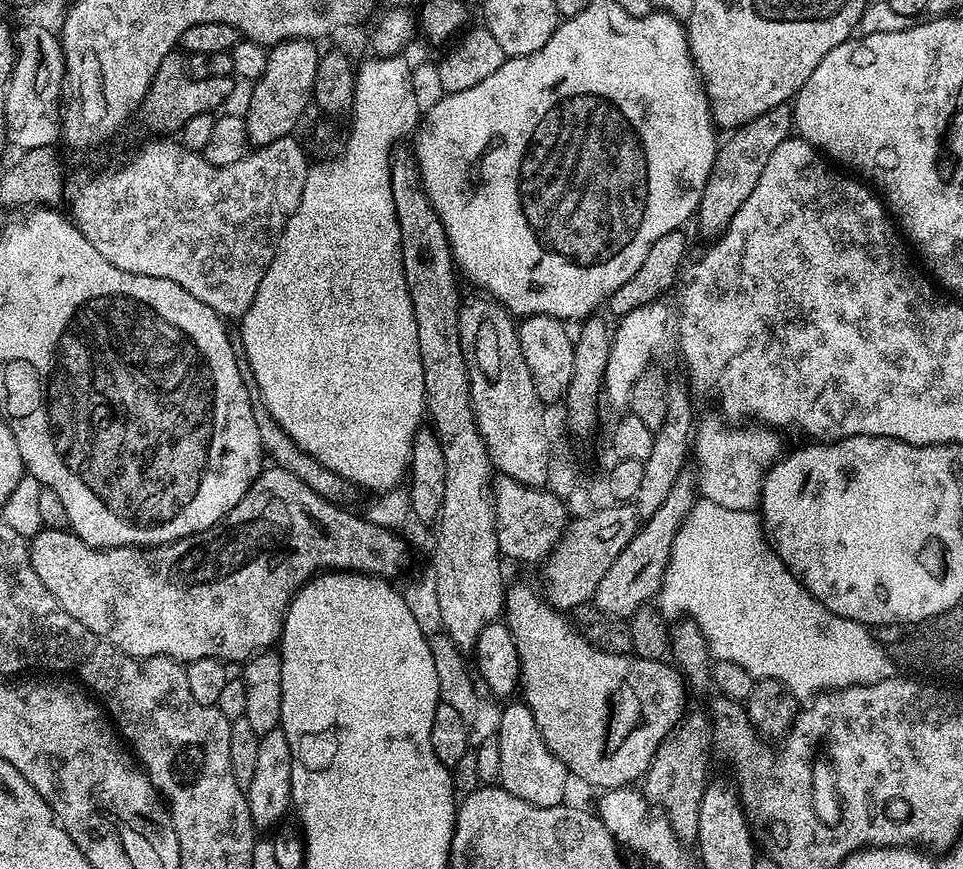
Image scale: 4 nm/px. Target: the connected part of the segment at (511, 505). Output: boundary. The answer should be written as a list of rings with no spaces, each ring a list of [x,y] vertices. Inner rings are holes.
[[[493,475],[492,507],[496,510],[496,537],[501,557],[539,565],[552,555],[568,528],[570,515],[565,501],[548,491],[547,487],[526,486],[513,476]]]

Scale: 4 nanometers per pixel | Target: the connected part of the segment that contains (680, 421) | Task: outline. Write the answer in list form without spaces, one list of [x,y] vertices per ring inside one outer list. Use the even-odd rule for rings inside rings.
[[[673,383],[666,398],[666,418],[654,438],[654,450],[644,459],[642,470],[642,486],[638,489],[634,507],[641,517],[654,514],[666,502],[670,490],[674,490],[674,482],[678,482],[678,474],[690,460],[690,449],[694,444],[694,419],[692,420],[692,400],[688,397],[689,389],[683,383]],[[688,391],[688,392],[687,392]]]

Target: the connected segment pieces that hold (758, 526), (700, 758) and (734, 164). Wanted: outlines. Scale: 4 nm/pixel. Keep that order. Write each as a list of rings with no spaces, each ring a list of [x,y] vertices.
[[[703,498],[697,499],[696,505],[690,510],[690,514],[680,524],[672,543],[666,574],[662,578],[662,586],[660,587],[658,607],[660,613],[666,618],[691,618],[698,626],[698,630],[702,630],[702,634],[708,643],[708,651],[716,660],[726,660],[734,662],[734,666],[742,666],[742,670],[746,670],[746,674],[750,674],[753,681],[773,680],[774,682],[782,682],[782,686],[786,686],[786,690],[790,690],[790,694],[794,694],[797,701],[800,702],[811,701],[812,697],[819,696],[825,690],[849,688],[855,684],[882,682],[894,672],[894,665],[888,659],[888,649],[878,643],[873,629],[869,625],[859,624],[850,618],[842,618],[838,614],[826,610],[826,606],[822,606],[822,602],[814,599],[801,586],[796,575],[784,565],[782,558],[778,558],[778,554],[769,544],[768,537],[764,535],[761,517],[755,511],[726,510],[726,506],[718,506],[718,502],[710,502]]]
[[[707,711],[691,712],[660,743],[651,766],[642,777],[644,797],[668,819],[672,833],[681,842],[695,841],[698,834],[698,810],[702,806],[702,794],[710,780],[708,756],[704,753],[709,751],[712,741],[710,716]]]
[[[787,103],[774,106],[770,110],[766,110],[766,114],[758,114],[758,118],[746,122],[740,128],[733,128],[727,133],[728,141],[725,144],[723,141],[717,147],[716,161],[706,178],[700,206],[694,217],[695,223],[700,223],[702,235],[708,236],[707,238],[715,238],[728,229],[730,218],[734,218],[734,214],[738,214],[738,210],[742,210],[742,202],[746,202],[746,198],[750,198],[750,194],[754,191],[754,186],[758,186],[758,178],[762,178],[762,170],[766,170],[766,162],[770,162],[770,154],[774,154],[774,150],[778,150],[778,146],[782,146],[782,142],[789,139],[793,132],[792,104]]]

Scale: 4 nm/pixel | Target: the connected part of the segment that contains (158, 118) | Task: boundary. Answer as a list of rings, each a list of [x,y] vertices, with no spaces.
[[[173,50],[166,58],[162,58],[158,70],[152,76],[152,84],[144,96],[142,115],[145,126],[156,131],[153,133],[179,133],[195,115],[215,113],[215,108],[232,92],[232,76],[210,76],[208,80],[195,81],[185,72],[185,61],[179,51]]]

